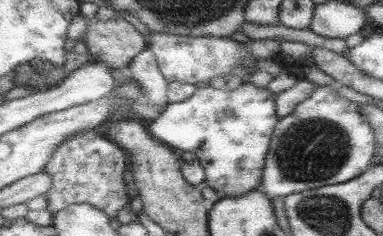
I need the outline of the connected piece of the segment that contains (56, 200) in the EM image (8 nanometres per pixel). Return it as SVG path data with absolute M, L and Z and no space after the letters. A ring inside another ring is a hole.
M82 131L70 139L66 139L50 157L49 163L45 163L45 168L41 171L45 171L47 175L52 179L52 186L49 191L45 193L48 199L48 211L52 214L55 212L64 210L67 206L76 203L86 203L93 205L97 209L105 212L110 219L117 216L119 210L125 205L135 204L132 203L125 192L125 181L123 180L123 174L125 173L125 166L129 165L129 157L125 153L122 147L119 147L116 143L109 141L102 136L99 136L94 131Z

